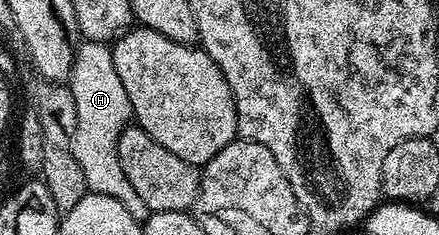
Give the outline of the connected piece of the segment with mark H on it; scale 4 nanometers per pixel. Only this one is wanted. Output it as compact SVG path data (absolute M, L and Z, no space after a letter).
M83 40L76 45L69 85L77 104L77 128L71 135L71 147L73 156L77 156L77 164L81 164L81 172L85 172L88 191L111 196L119 200L133 217L146 219L149 211L145 200L133 192L133 184L129 184L117 156L117 140L132 121L133 115L129 96L125 96L125 87L121 85L121 76L117 76L117 68L113 68L108 43Z

